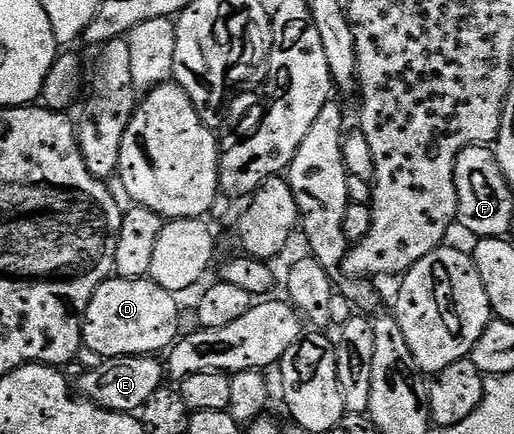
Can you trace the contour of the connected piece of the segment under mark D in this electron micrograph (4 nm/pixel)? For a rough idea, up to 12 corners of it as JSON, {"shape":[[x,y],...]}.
{"shape":[[112,276],[83,317],[106,360],[170,351],[179,302],[149,277]]}

